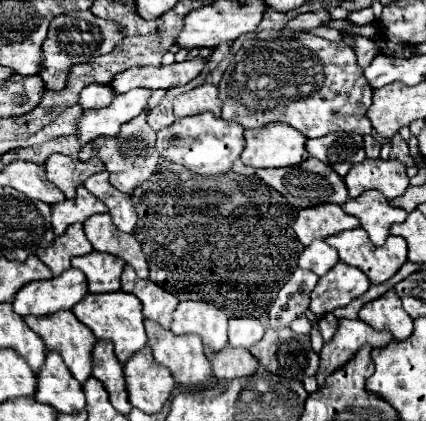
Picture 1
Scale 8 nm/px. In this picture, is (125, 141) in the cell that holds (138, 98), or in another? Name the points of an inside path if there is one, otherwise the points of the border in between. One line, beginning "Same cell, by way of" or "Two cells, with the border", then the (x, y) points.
Two cells, with the border (83, 143), (91, 142), (100, 136), (117, 136), (124, 124), (140, 117), (143, 113), (147, 113)

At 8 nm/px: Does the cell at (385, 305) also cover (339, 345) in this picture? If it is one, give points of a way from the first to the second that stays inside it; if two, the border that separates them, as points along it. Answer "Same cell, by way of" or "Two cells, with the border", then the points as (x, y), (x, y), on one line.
Two cells, with the border (358, 319), (368, 324), (369, 327), (374, 328), (374, 330), (380, 332), (388, 331), (389, 335), (392, 335), (393, 341)

